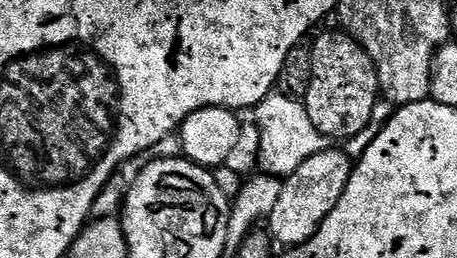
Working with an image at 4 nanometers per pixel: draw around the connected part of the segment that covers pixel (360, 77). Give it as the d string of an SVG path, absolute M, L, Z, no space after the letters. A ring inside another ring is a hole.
M342 30L327 31L310 44L313 57L313 81L305 106L309 121L328 141L351 139L359 135L371 123L375 115L375 102L380 102L379 78L377 69L365 53L365 49L353 36Z

